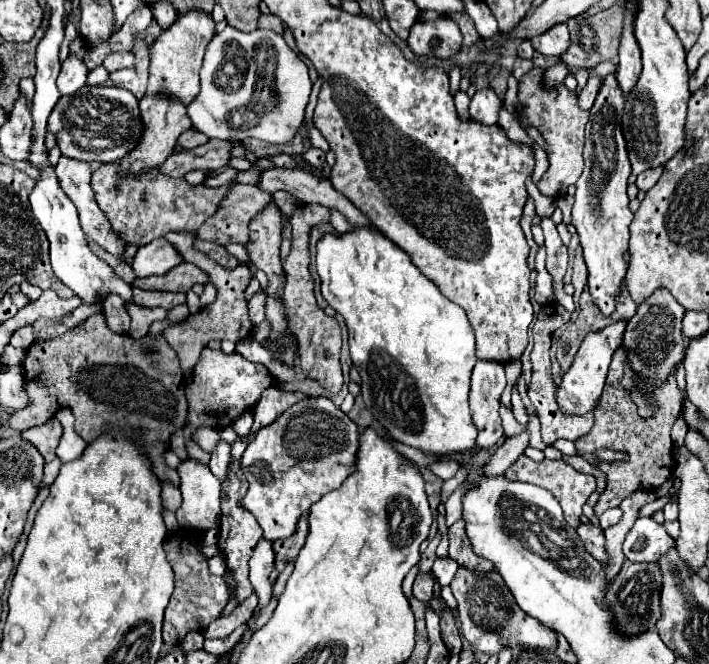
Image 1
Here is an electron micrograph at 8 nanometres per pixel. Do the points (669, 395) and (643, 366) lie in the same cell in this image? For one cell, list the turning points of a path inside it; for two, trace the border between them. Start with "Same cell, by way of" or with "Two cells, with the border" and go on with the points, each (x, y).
Two cells, with the border (652, 417), (656, 414), (657, 408), (651, 402), (651, 396), (656, 392), (656, 389), (659, 389), (666, 383), (672, 373), (675, 373)

